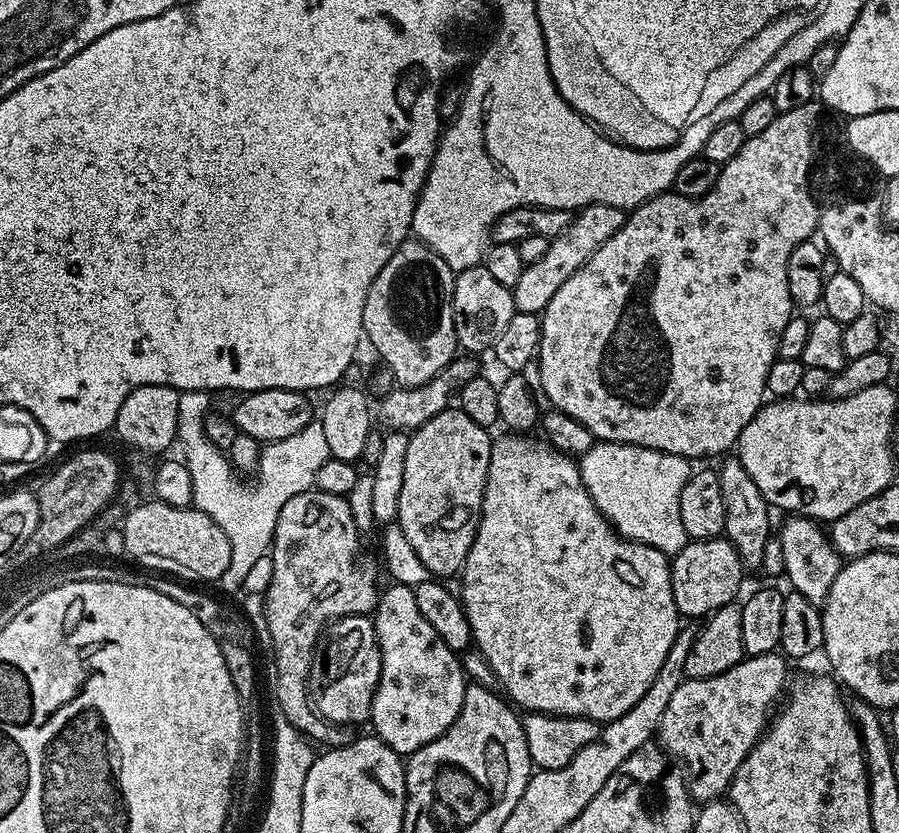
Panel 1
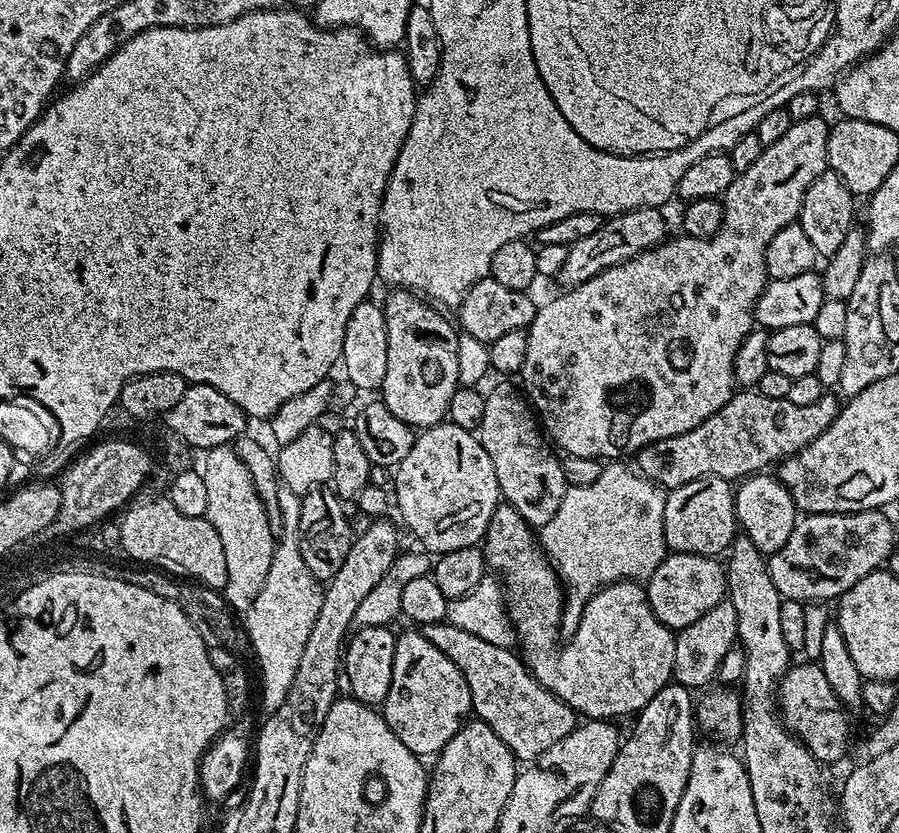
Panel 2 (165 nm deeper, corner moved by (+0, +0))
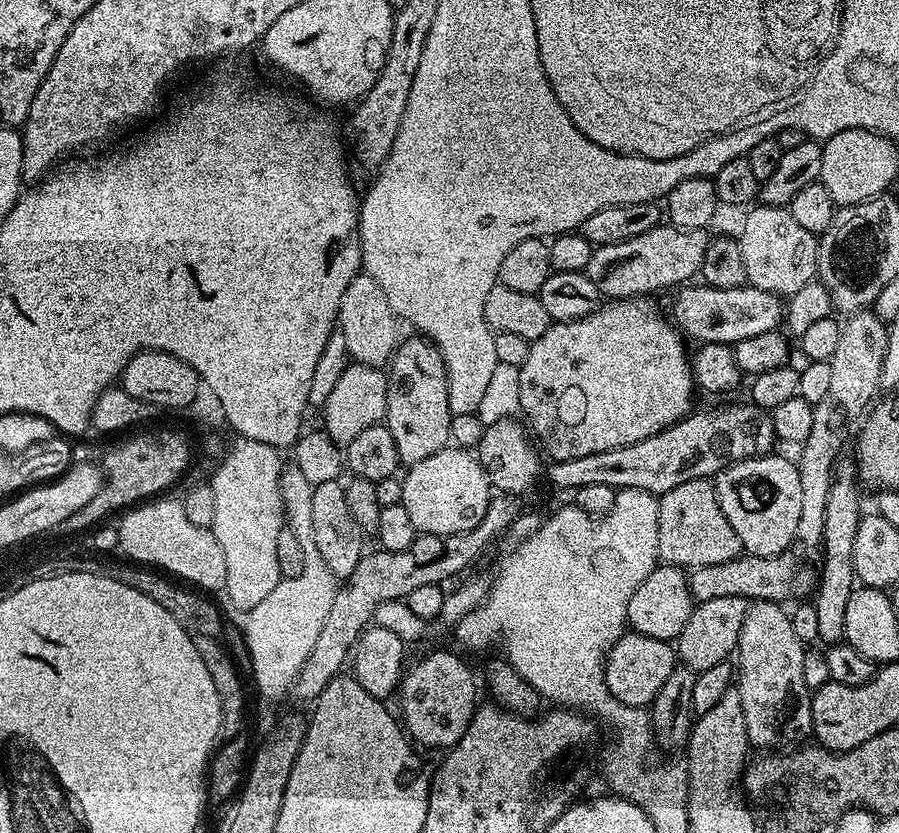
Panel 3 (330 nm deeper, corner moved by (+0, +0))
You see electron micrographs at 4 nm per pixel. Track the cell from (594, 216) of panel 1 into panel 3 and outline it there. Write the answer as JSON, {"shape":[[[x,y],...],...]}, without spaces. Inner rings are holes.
{"shape":[[[661,222],[655,228],[646,230],[646,234],[638,234],[638,238],[626,238],[626,242],[614,242],[613,244],[602,244],[592,249],[592,257],[586,269],[586,275],[590,282],[597,287],[599,295],[613,300],[631,300],[633,298],[648,298],[659,288],[672,288],[691,281],[699,273],[706,246],[710,236],[705,230],[682,230],[674,228],[667,222]]]}

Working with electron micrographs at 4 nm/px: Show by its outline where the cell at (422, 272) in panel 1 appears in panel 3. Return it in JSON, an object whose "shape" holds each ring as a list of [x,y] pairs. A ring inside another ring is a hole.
{"shape":[[[412,334],[409,340],[401,339],[395,347],[391,361],[387,365],[388,393],[384,420],[390,434],[394,434],[394,442],[398,446],[400,463],[411,466],[422,462],[422,458],[430,458],[430,454],[438,454],[438,450],[449,447],[450,422],[452,411],[448,405],[448,375],[442,354],[431,340],[420,334]]]}

